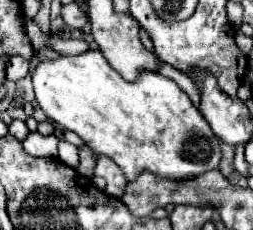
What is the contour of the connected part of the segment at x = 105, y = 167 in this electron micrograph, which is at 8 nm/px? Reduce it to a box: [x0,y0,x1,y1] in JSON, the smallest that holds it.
[95,155,125,199]

